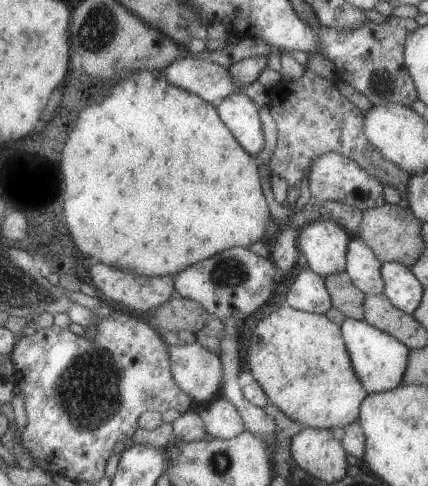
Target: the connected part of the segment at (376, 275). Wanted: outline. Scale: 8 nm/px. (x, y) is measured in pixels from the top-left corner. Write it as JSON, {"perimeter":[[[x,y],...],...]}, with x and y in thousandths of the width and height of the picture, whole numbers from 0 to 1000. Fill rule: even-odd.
{"perimeter":[[[825,488],[811,510],[811,556],[827,588],[853,607],[897,605],[893,541],[879,521],[841,490]]]}

